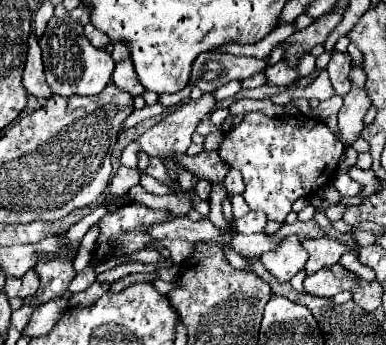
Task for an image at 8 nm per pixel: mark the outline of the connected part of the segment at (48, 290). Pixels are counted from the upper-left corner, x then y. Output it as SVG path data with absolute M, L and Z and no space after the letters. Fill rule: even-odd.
M69 259L39 261L35 269L41 277L41 285L31 299L23 299L23 303L31 305L31 307L37 307L37 305L47 303L47 301L57 299L57 297L63 297L71 279L77 275L73 269L73 263Z

